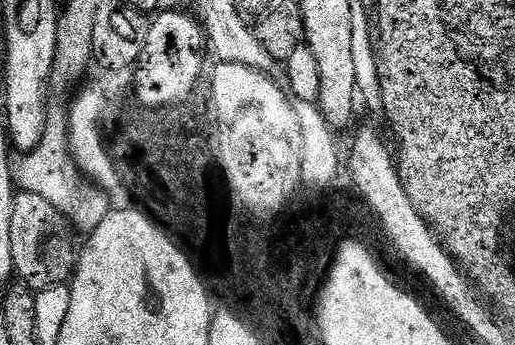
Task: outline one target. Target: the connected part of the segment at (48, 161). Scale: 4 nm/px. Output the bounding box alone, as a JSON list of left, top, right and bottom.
[16,113,112,235]

